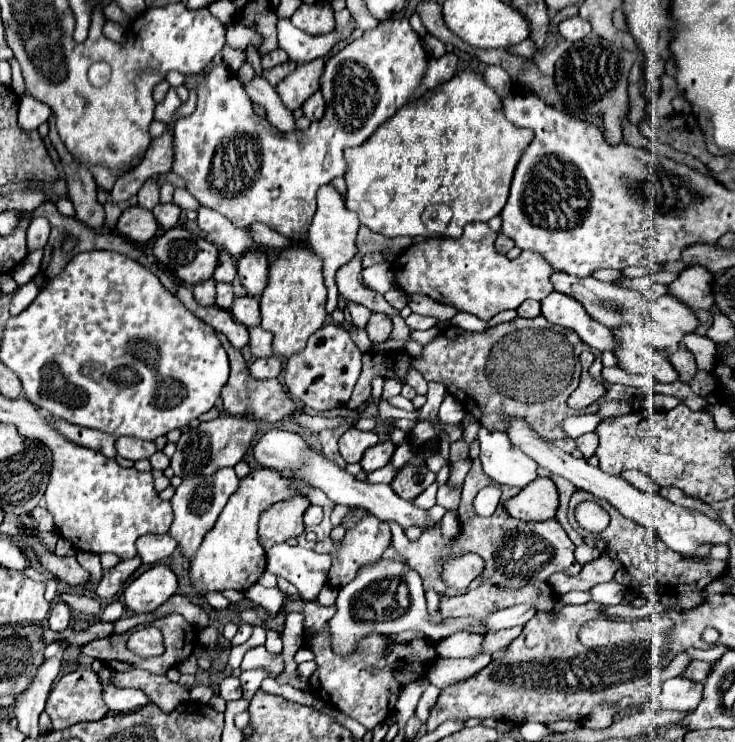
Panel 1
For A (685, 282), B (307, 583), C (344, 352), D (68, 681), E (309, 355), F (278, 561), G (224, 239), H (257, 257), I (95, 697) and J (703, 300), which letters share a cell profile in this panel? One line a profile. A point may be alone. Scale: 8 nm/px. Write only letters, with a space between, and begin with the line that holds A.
A J
B F
C E
D I
G
H

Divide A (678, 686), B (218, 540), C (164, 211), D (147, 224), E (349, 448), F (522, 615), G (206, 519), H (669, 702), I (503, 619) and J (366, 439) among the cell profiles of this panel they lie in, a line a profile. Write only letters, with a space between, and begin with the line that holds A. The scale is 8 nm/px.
A H
B
C
D
E J
F I
G

